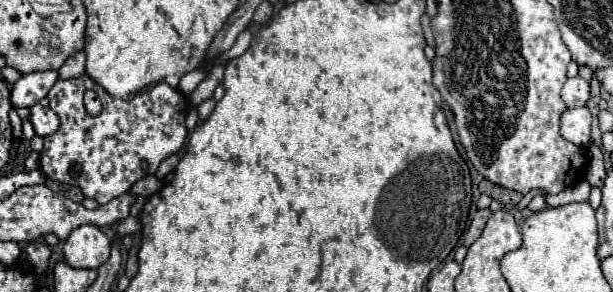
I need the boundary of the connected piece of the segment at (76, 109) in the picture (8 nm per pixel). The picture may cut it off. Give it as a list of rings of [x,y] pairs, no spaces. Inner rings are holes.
[[[81,75],[67,81],[59,79],[47,99],[51,109],[59,115],[61,127],[57,133],[45,137],[39,161],[41,171],[49,179],[81,187],[85,197],[91,197],[101,205],[127,193],[145,173],[155,173],[159,163],[177,153],[187,137],[187,99],[167,83],[157,83],[131,101],[123,101],[111,97],[89,75]],[[87,89],[95,91],[103,103],[103,111],[97,117],[87,115],[83,107],[83,93]],[[141,161],[149,163],[147,171],[141,169]]]

